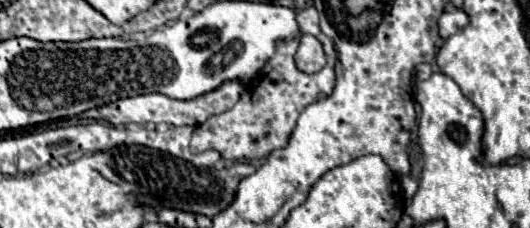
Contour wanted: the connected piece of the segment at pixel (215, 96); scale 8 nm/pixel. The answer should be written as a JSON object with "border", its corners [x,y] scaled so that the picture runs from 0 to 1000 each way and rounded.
{"border":[[[425,360],[421,377],[413,377],[413,395],[402,395],[398,412],[383,412],[383,421],[375,421],[368,439],[326,439],[326,430],[319,430],[311,412],[270,412],[270,421],[232,430],[232,439],[198,456],[191,474],[157,491],[149,518],[198,526],[198,535],[209,535],[213,553],[247,544],[247,535],[255,535],[255,544],[274,544],[274,535],[300,544],[300,535],[311,535],[311,544],[326,544],[326,553],[349,553],[349,544],[379,553],[394,509],[417,500],[417,491],[432,482],[436,465],[443,465],[443,447],[451,439],[458,386],[462,386],[458,360]]]}

